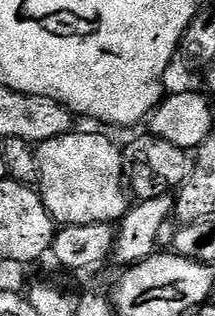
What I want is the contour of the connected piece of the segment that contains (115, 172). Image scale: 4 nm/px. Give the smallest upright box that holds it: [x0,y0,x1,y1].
[37,131,131,226]

